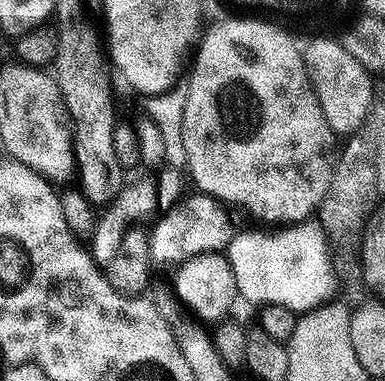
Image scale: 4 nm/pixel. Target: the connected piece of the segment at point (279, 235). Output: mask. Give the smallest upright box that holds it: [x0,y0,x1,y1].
[226,222,333,314]

